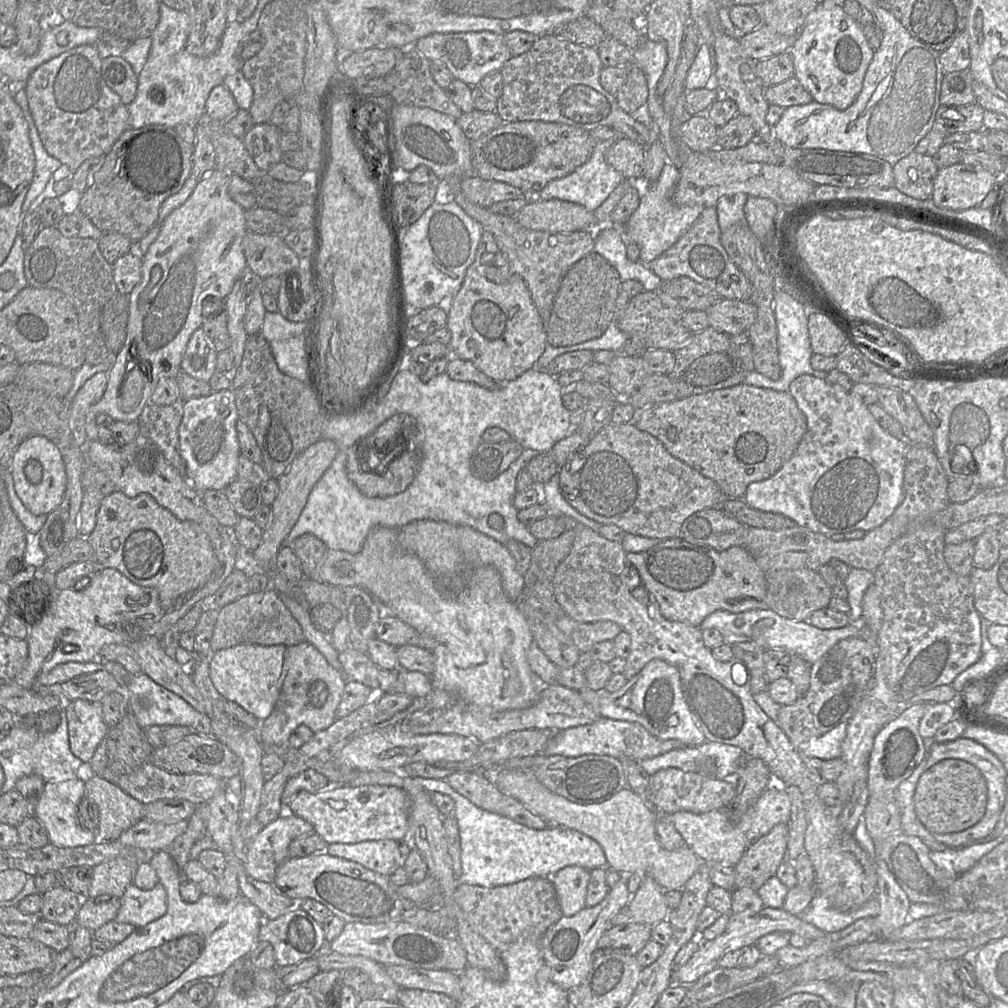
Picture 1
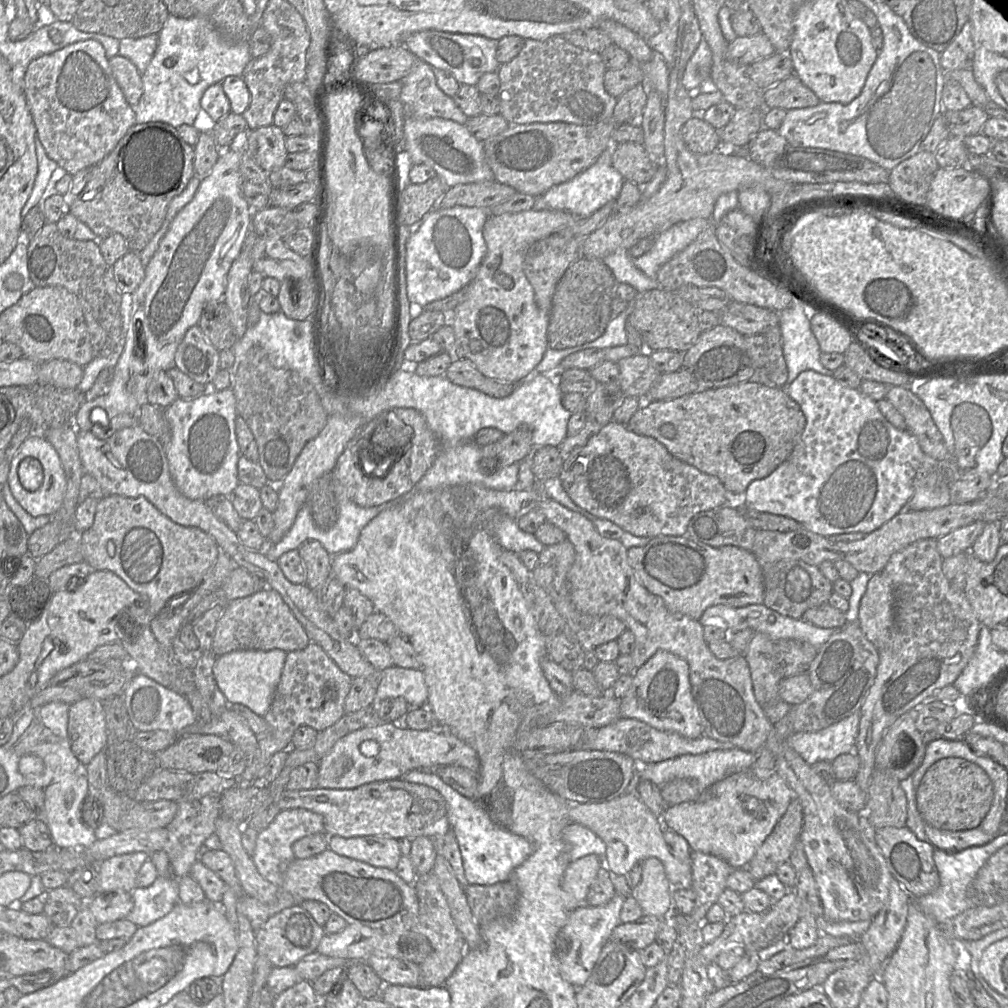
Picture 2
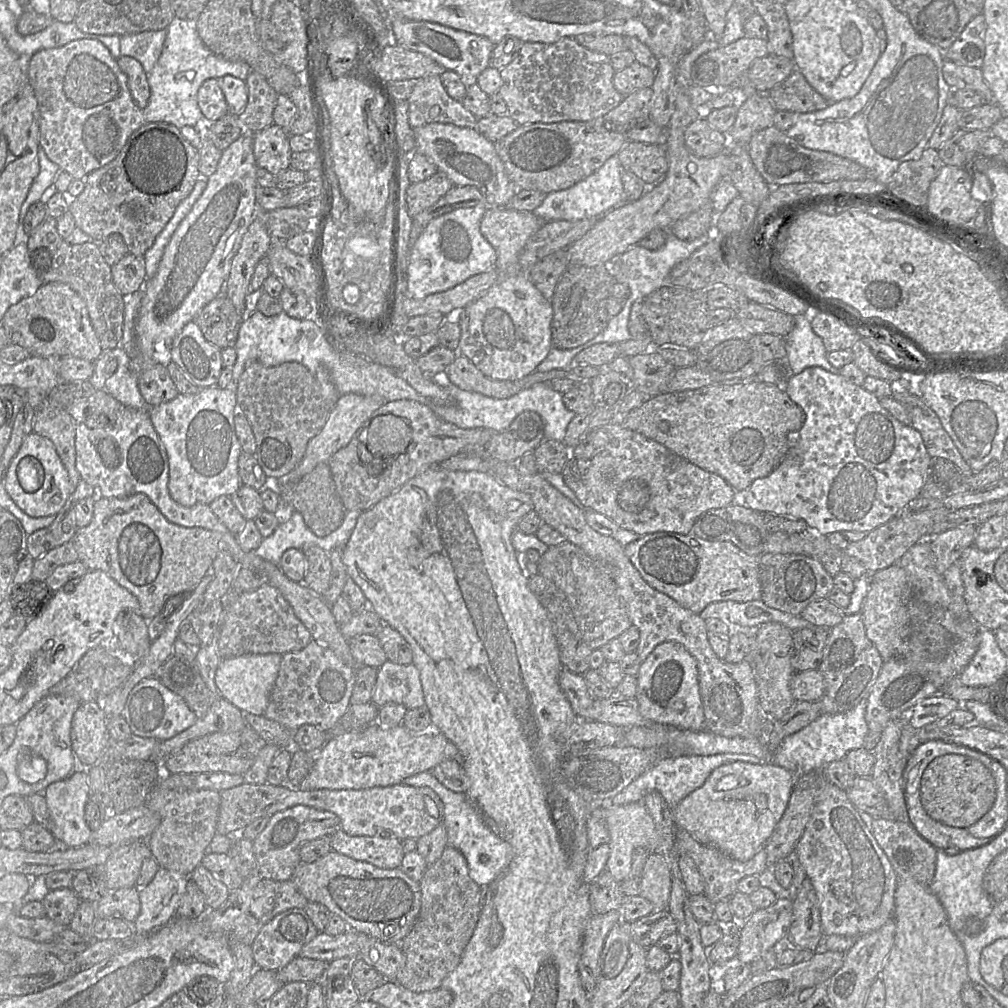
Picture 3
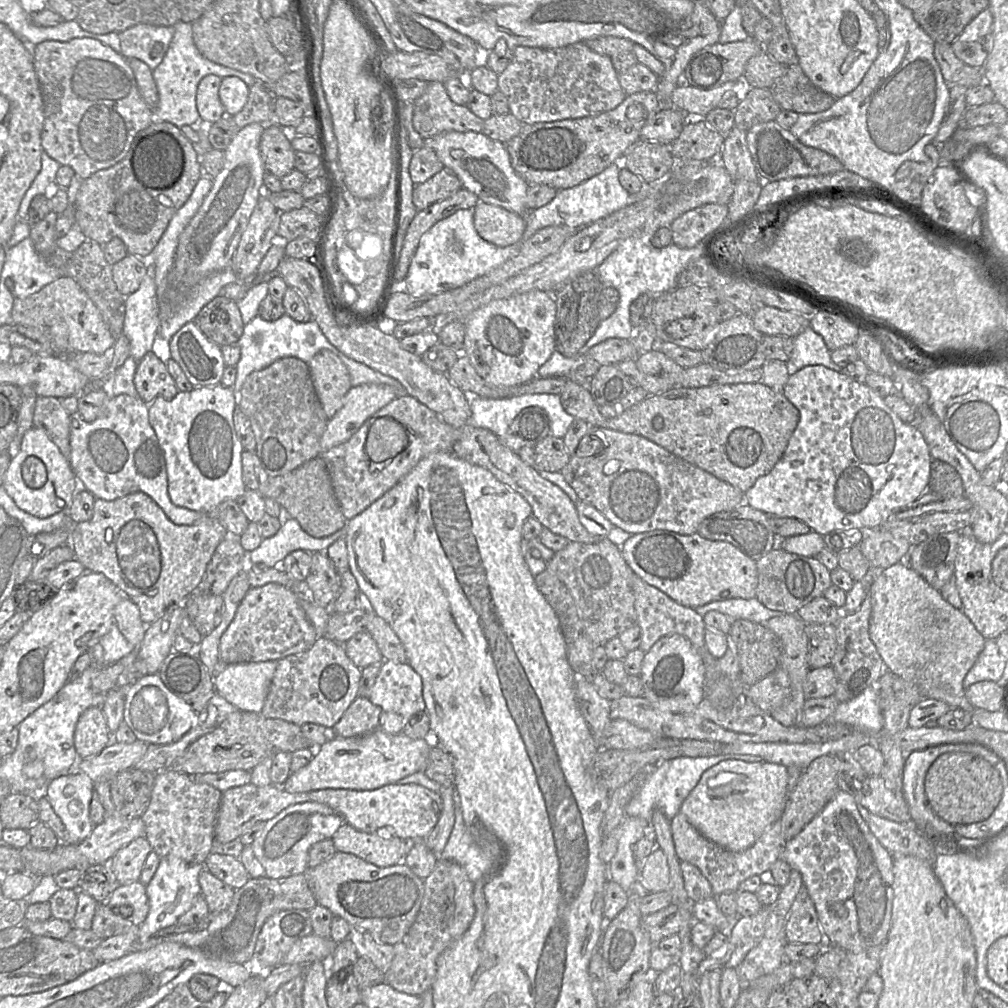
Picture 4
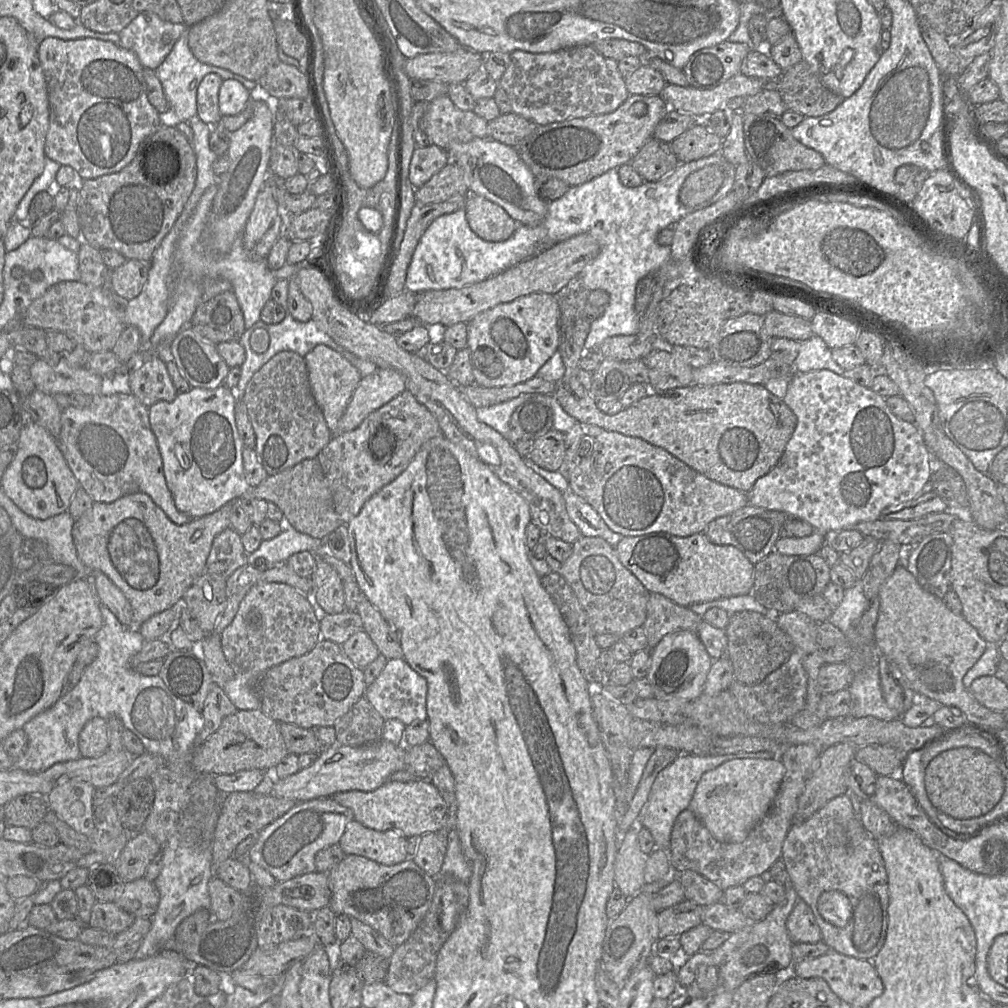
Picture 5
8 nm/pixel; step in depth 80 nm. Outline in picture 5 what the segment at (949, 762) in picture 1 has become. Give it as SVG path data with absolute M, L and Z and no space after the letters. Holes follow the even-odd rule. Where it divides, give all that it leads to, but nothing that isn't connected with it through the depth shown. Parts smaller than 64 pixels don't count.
M971 747L952 748L935 756L926 767L924 783L929 800L937 811L969 821L988 815L1005 790L1004 778L995 760Z

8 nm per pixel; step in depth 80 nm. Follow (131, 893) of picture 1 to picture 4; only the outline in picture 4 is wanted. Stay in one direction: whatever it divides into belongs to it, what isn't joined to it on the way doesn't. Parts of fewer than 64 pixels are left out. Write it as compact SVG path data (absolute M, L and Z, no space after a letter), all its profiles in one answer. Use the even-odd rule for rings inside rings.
M175 856L161 857L155 875L146 886L150 909L146 919L139 926L140 945L157 931L175 925L178 918L191 908L196 897L201 894L199 874L203 869L204 864L190 864Z

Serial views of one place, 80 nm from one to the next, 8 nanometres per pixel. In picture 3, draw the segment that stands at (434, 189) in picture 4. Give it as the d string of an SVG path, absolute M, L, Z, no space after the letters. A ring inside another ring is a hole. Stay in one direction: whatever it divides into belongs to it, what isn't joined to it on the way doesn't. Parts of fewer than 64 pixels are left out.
M439 170L422 182L411 183L406 191L409 215L413 218L431 207L453 186L448 176Z

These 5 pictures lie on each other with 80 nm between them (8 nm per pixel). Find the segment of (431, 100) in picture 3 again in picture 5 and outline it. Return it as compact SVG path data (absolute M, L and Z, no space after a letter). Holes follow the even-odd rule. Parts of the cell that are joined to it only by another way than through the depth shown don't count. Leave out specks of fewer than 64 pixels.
M448 95L431 102L421 119L421 129L431 141L442 149L475 138L489 138L488 121L473 111L457 108Z

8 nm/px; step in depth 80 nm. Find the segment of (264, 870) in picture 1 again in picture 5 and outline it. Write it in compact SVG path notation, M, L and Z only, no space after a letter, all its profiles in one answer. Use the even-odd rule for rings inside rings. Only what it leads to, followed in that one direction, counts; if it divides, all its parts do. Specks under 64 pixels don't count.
M331 797L298 802L259 832L257 841L249 849L247 856L277 881L287 881L314 872L316 854L327 846L338 844L347 823L353 819L353 812Z

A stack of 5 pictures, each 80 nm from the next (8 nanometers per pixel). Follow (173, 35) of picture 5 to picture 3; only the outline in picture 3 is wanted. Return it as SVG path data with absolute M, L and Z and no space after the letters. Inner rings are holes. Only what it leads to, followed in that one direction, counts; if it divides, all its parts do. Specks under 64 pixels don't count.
M165 29L121 36L121 55L129 56L139 61L144 71L149 74L162 52L166 34Z

